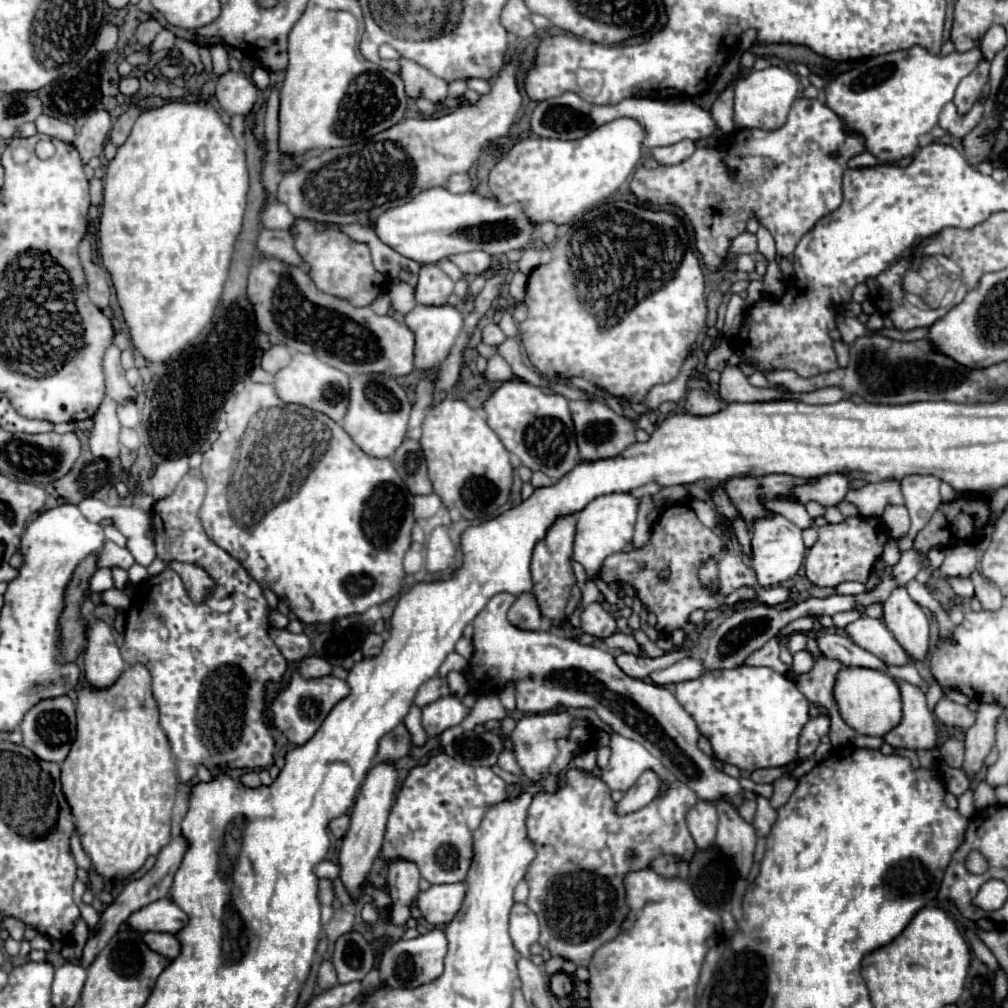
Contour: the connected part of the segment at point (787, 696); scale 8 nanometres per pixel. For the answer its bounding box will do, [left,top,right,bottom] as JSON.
[675,666,809,772]

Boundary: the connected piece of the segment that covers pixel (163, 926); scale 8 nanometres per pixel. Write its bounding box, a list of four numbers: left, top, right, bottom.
[129,898,187,934]

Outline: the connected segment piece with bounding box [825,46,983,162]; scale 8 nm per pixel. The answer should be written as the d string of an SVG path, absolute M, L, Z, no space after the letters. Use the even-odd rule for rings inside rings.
M921 46L899 50L865 60L859 68L839 74L825 86L825 104L845 122L845 130L859 132L865 138L865 150L881 162L899 162L901 158L913 156L919 148L919 138L929 134L937 126L941 108L953 100L957 84L963 76L969 76L983 60L979 48L969 52L953 52L949 56L933 56Z

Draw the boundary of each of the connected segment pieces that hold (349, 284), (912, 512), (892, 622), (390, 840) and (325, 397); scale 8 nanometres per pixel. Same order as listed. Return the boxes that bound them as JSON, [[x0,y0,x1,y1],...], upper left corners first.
[[293,220,387,306],[897,476,941,552],[885,588,929,660],[381,752,507,884],[275,354,349,422]]

